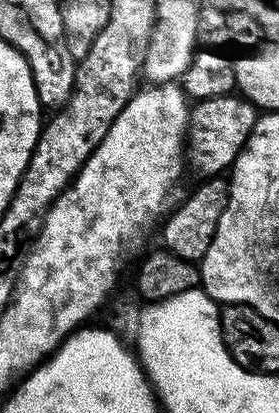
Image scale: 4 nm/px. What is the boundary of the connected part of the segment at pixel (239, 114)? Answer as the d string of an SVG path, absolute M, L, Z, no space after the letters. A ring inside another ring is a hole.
M234 93L210 97L206 101L195 100L188 113L188 149L194 152L195 163L211 169L214 172L211 174L225 174L246 145L259 116L252 102Z

